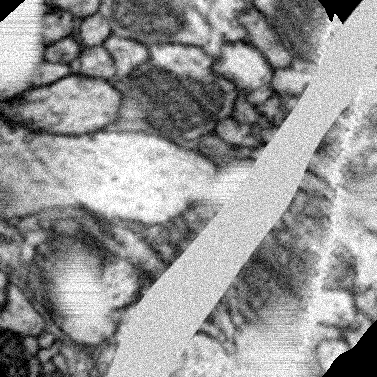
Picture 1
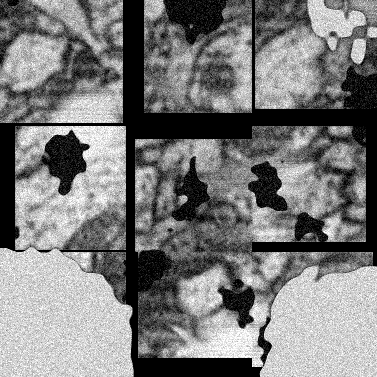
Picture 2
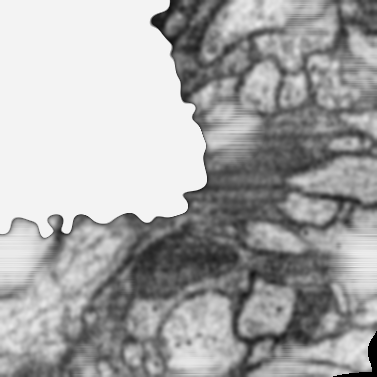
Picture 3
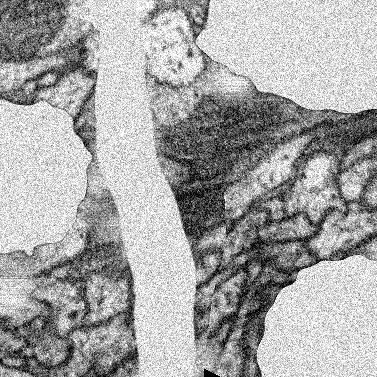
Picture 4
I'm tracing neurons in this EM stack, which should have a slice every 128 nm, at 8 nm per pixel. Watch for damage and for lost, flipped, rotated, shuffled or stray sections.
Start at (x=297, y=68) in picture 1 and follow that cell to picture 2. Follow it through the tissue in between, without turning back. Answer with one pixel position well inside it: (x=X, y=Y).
(x=271, y=260)

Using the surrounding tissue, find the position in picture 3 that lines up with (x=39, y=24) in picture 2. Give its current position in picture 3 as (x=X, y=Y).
(x=284, y=269)

